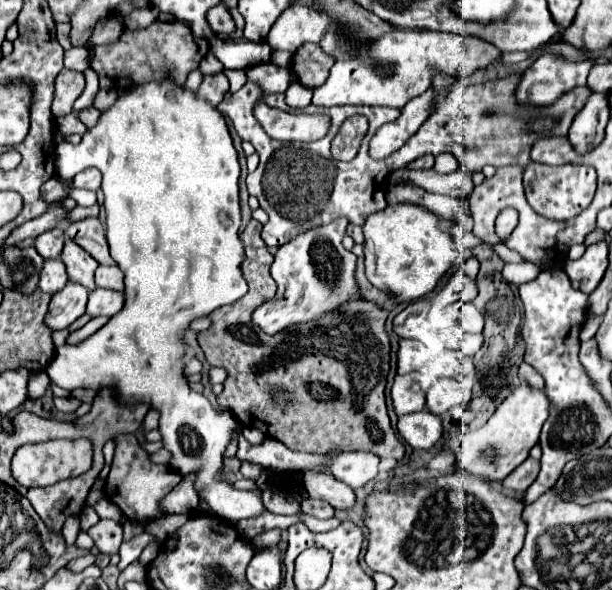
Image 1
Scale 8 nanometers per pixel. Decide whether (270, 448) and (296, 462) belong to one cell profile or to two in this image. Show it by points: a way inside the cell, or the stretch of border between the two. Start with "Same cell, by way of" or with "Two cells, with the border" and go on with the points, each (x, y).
Same cell, by way of (274, 462)

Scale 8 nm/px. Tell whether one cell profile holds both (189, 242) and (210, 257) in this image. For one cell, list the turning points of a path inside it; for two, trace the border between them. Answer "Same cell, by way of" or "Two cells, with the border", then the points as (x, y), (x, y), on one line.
Same cell, by way of (200, 251)

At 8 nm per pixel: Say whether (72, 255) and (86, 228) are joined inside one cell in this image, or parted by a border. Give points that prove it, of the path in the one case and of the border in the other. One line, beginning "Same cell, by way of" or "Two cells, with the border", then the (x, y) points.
Two cells, with the border (66, 238), (69, 238), (70, 242), (75, 242), (78, 246), (85, 249), (100, 264)

